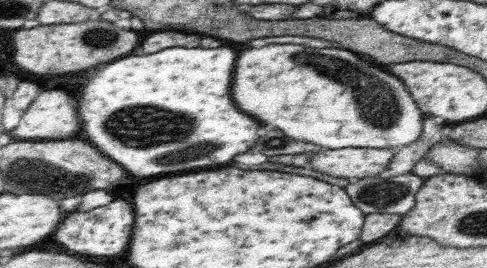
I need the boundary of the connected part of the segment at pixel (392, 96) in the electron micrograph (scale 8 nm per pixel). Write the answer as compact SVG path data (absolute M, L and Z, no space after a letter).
M266 45L258 49L246 49L240 53L240 65L236 65L236 85L232 85L232 97L236 97L236 105L244 109L250 117L256 117L256 121L264 125L274 125L274 129L282 131L286 137L292 137L296 141L306 141L320 145L324 149L343 149L343 148L372 148L372 149L406 149L408 145L413 145L422 134L424 113L416 107L416 103L410 97L411 92L406 91L402 81L390 73L384 73L378 67L368 65L358 57L357 52L345 50L342 47L338 49L324 49L322 53L318 49L308 49L300 45Z

